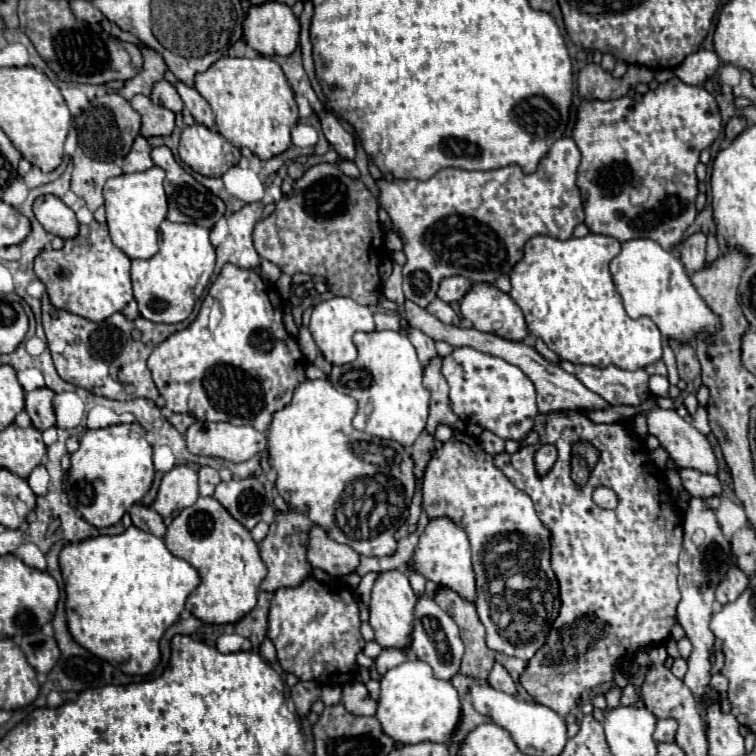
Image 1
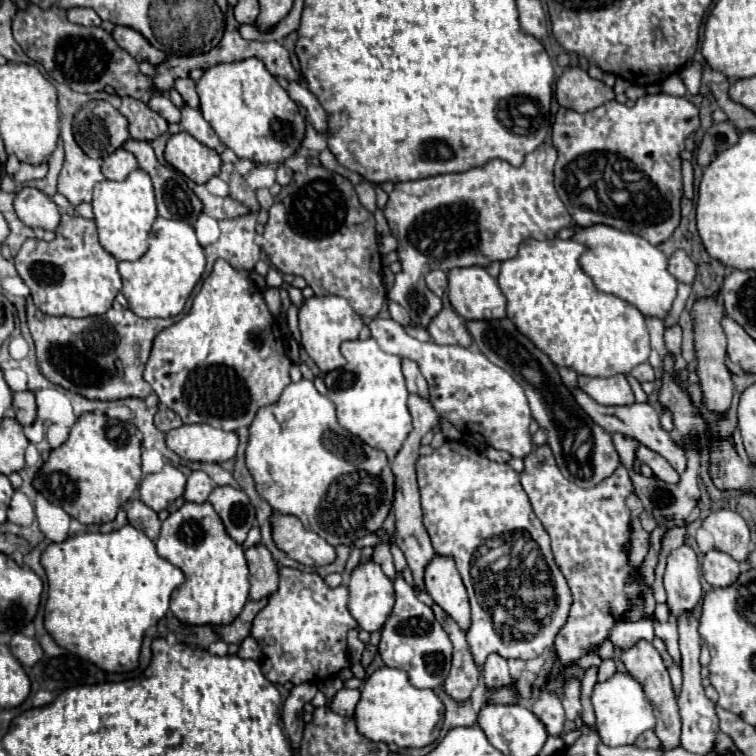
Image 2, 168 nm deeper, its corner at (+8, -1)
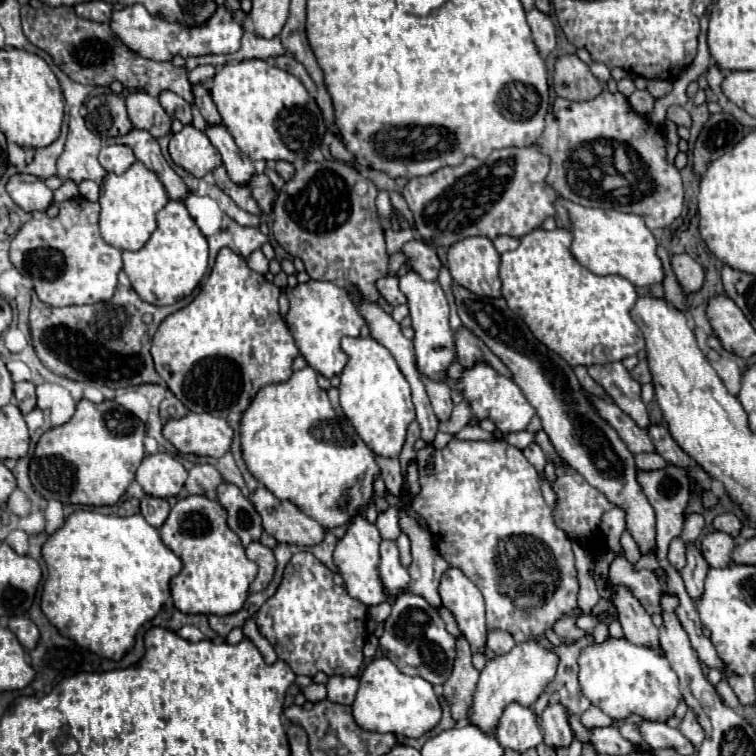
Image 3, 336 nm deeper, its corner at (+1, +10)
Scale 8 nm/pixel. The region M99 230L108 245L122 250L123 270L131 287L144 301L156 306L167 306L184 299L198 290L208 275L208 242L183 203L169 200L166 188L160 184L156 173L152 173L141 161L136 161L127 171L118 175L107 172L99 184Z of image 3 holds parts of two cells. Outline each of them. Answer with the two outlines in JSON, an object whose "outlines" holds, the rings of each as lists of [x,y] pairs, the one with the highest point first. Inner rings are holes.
{"outlines":[[[[136,161],[127,171],[118,175],[107,172],[99,184],[99,230],[108,245],[124,251],[138,251],[148,242],[157,229],[157,214],[169,201],[166,188],[160,184],[156,173],[152,173],[141,161]]],[[[169,200],[157,214],[157,229],[138,251],[122,250],[123,270],[144,301],[167,306],[198,290],[208,275],[208,242],[183,203]]]]}

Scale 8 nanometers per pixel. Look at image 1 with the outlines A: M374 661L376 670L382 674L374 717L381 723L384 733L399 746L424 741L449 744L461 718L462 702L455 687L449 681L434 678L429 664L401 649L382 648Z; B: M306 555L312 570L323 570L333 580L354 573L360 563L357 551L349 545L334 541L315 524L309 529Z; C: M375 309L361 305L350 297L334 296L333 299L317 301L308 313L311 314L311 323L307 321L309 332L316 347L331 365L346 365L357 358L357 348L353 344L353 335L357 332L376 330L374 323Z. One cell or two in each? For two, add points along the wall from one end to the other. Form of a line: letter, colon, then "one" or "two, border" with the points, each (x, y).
A: two, border (410, 656), (396, 665), (382, 674)
B: one
C: one

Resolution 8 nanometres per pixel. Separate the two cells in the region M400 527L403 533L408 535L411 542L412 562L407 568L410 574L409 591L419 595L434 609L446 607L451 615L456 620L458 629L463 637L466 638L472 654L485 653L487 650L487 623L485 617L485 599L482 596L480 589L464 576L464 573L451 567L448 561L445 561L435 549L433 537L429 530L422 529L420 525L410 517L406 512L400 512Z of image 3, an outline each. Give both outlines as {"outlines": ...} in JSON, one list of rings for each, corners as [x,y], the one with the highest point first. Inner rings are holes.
{"outlines":[[[[400,512],[399,523],[411,542],[412,562],[407,568],[411,579],[409,591],[422,597],[434,609],[440,609],[443,604],[439,586],[450,565],[435,549],[429,530],[422,529],[406,512]]],[[[451,567],[444,573],[439,586],[442,604],[456,620],[458,629],[466,638],[472,654],[487,650],[487,623],[485,599],[480,589],[464,576],[464,573]]]]}

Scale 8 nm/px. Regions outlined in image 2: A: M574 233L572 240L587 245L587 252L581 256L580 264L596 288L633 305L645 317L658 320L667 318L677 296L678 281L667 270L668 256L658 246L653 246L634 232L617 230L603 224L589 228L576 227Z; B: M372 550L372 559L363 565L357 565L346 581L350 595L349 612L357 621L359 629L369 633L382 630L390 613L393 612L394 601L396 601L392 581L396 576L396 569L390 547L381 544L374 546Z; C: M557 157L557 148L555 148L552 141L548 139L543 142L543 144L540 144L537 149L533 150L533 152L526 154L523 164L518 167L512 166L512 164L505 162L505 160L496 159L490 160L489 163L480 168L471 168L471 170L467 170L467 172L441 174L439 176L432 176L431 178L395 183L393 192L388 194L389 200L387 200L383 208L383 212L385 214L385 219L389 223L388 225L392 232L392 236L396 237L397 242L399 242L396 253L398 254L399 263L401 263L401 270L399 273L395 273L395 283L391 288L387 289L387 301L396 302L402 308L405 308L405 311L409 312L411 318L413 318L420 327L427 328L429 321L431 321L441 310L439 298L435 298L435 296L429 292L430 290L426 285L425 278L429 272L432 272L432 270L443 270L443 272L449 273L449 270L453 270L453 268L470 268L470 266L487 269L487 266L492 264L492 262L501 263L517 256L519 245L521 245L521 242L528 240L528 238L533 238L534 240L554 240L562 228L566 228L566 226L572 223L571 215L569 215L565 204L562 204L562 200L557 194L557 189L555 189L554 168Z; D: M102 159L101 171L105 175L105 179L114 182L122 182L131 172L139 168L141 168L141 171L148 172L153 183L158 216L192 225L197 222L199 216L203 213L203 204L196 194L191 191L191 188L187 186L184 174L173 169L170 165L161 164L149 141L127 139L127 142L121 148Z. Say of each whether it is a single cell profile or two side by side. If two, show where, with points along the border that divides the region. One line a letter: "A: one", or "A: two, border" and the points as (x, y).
A: one
B: two, border (371, 561), (374, 561), (391, 579)
C: one
D: two, border (121, 147), (128, 149), (134, 155), (139, 167)

